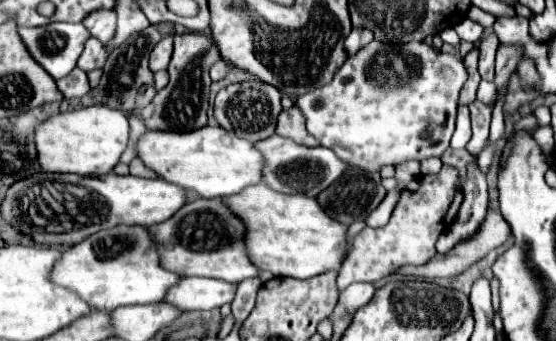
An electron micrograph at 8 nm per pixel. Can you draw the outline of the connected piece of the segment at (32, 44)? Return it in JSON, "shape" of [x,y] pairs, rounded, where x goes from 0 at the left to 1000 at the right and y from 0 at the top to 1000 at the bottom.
{"shape":[[[88,67],[88,73],[77,73],[77,79],[34,79],[31,85],[38,120],[45,126],[49,150],[56,155],[56,167],[99,232],[113,232],[121,226],[131,202],[135,202],[135,185],[146,161],[146,144],[149,144],[149,126],[162,109],[162,97],[153,85],[147,67]]]}

